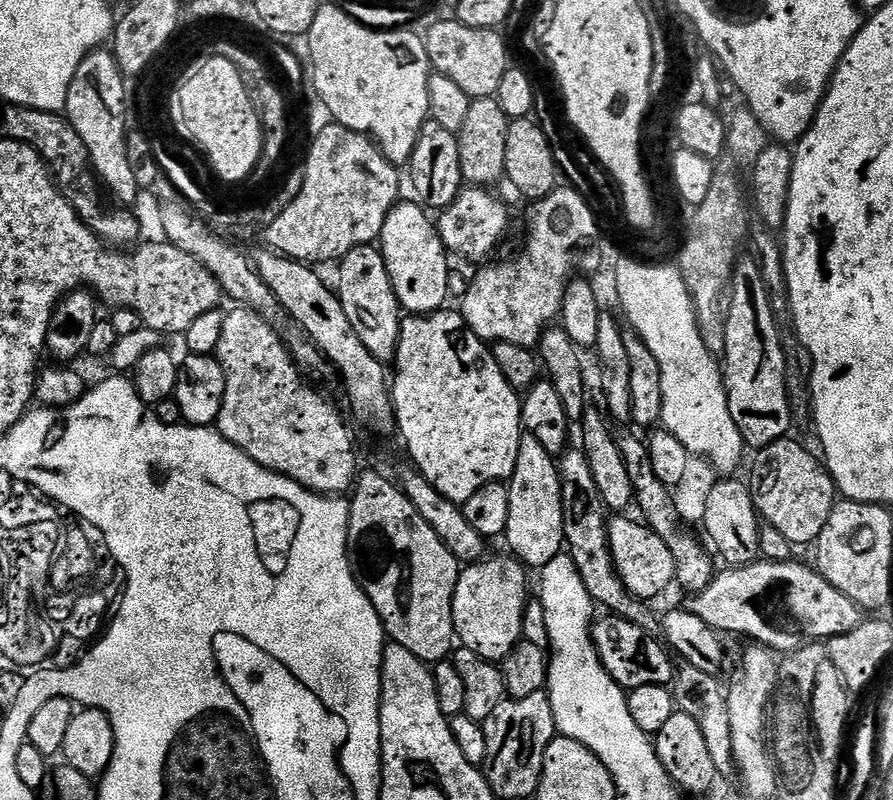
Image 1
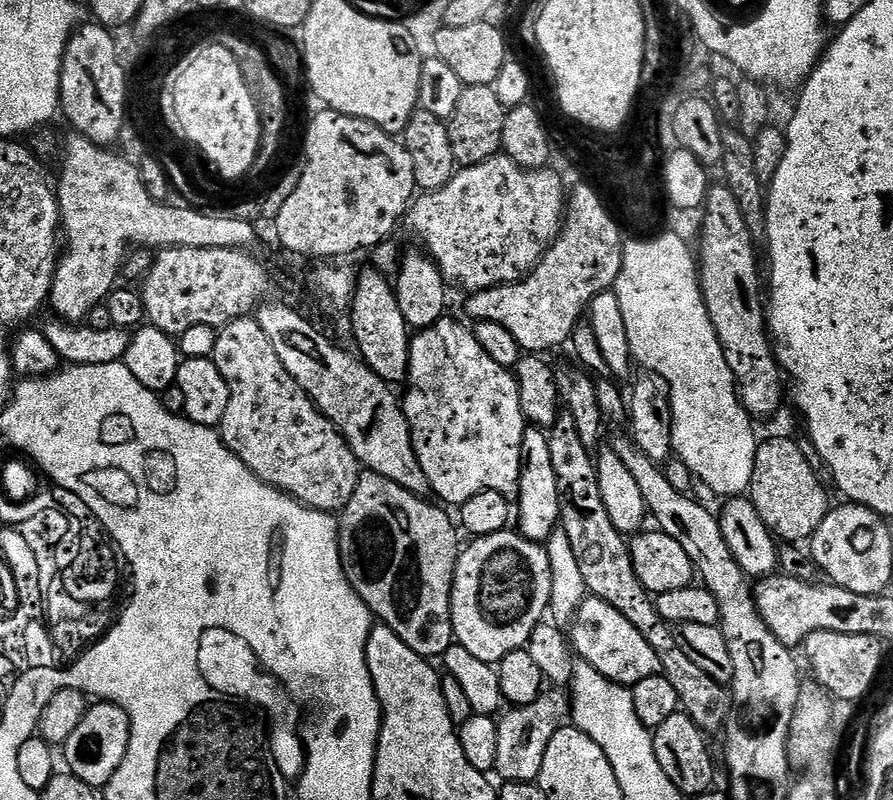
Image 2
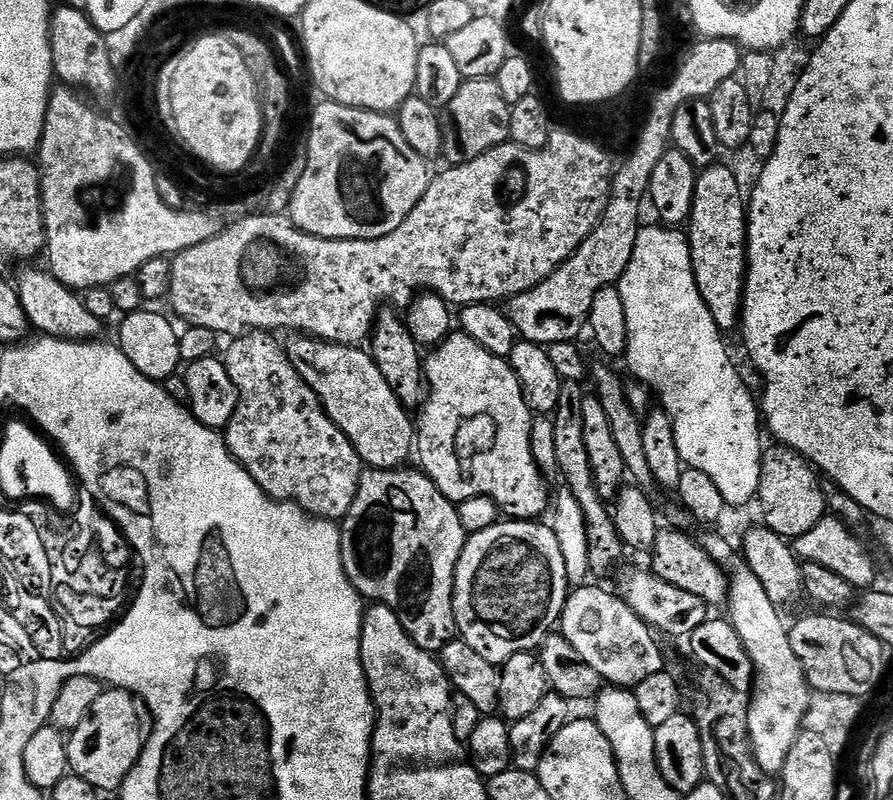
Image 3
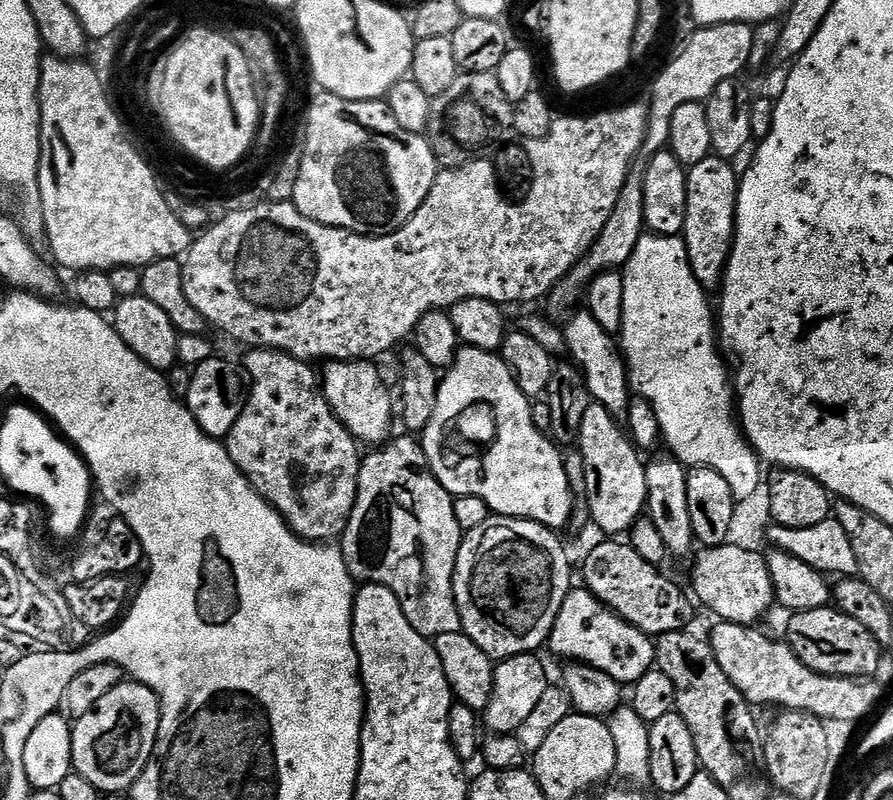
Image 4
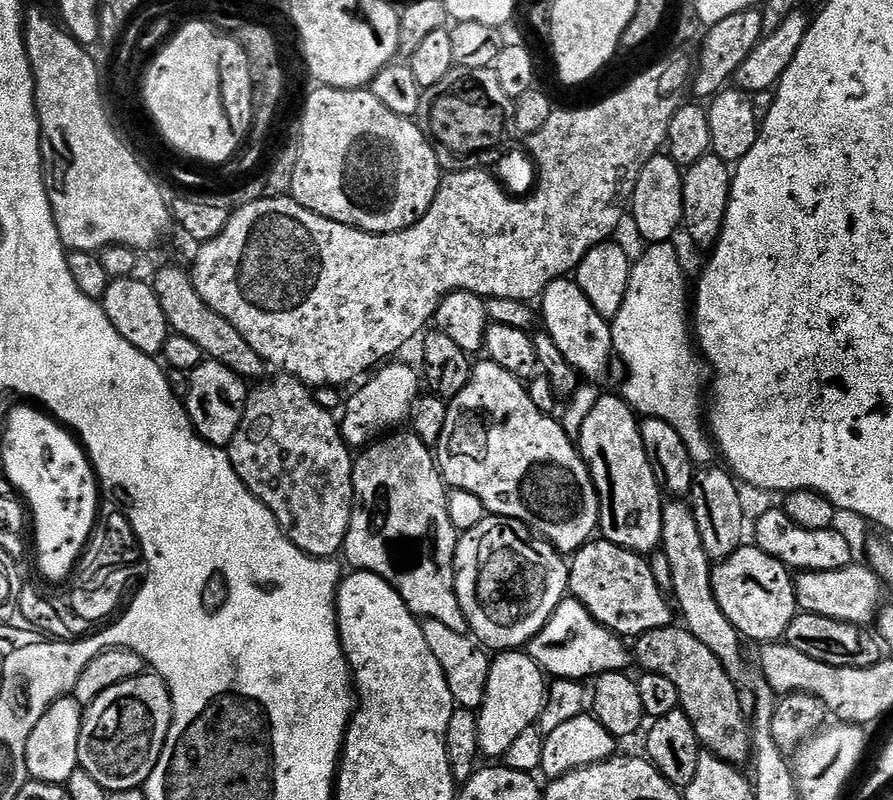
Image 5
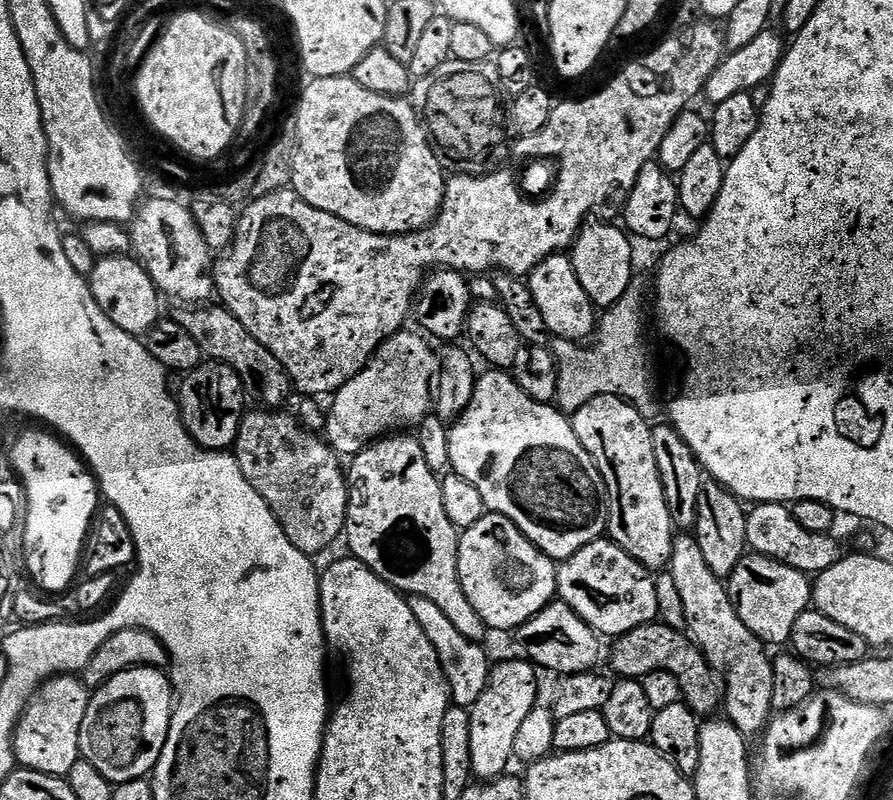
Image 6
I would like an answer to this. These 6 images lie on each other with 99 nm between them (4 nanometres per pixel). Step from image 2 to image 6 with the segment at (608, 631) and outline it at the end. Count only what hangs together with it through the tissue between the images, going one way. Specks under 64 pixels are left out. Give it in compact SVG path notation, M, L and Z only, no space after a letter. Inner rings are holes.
M559 598L553 599L537 616L515 629L515 636L517 642L524 647L523 655L541 669L549 668L559 674L571 674L591 672L599 665L596 663L600 660L601 637Z

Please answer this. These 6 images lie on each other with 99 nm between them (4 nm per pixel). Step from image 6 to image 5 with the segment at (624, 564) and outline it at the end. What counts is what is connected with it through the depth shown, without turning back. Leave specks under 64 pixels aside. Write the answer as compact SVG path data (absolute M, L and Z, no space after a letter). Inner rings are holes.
M603 538L593 539L571 557L568 590L597 622L621 638L635 638L673 623L673 605L665 589L654 582L651 563L641 553Z

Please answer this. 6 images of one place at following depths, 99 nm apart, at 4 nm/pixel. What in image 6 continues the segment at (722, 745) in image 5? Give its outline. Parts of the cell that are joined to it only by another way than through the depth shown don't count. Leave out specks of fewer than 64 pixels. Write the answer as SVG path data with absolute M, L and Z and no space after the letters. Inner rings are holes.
M659 622L643 624L626 634L615 637L612 644L611 671L620 678L642 678L651 672L669 672L678 678L680 691L689 708L701 717L708 718L721 711L726 700L726 689L713 672L700 647L684 632Z

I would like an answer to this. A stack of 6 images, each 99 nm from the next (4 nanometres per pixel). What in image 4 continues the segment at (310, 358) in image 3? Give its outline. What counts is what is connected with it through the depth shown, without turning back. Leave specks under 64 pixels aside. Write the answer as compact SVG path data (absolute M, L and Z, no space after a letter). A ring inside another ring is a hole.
M337 360L337 361L329 361L323 368L323 372L321 373L320 376L320 381L321 381L321 389L324 393L324 397L327 398L328 405L331 406L332 413L335 414L337 418L339 418L340 421L343 422L343 424L347 427L347 430L355 439L364 445L366 444L372 444L368 446L382 446L388 442L388 440L391 439L392 433L392 404L394 408L394 398L392 395L392 398L390 396L390 392L377 368L378 364L374 363L373 361L366 361L366 360Z

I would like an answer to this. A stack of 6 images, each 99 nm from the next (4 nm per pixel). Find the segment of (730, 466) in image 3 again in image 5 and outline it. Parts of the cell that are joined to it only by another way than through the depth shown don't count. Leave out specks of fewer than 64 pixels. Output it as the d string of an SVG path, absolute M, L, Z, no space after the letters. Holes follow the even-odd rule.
M671 243L654 244L645 247L645 252L641 254L640 261L637 259L632 265L632 273L630 274L630 286L626 286L626 298L622 302L622 310L618 310L618 314L610 321L612 325L612 347L615 355L622 363L628 367L628 377L624 380L624 389L622 395L624 401L632 407L632 411L639 414L641 417L653 416L656 419L664 419L681 435L682 441L685 443L686 450L689 451L689 456L692 459L693 465L708 466L713 463L712 452L714 456L714 441L710 435L709 429L706 427L706 400L703 400L700 395L706 392L706 388L700 385L700 364L702 368L702 360L698 355L697 345L694 343L694 328L690 323L690 284L684 281L684 268L680 265L680 260L676 257L676 252L672 249Z

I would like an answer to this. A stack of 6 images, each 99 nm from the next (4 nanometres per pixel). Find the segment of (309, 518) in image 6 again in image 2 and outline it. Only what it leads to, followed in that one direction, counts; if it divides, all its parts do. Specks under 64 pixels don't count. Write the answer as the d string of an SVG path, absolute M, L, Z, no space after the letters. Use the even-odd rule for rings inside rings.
M251 315L241 316L240 319L224 325L217 331L214 354L210 359L214 366L218 366L222 378L226 378L226 386L230 390L230 402L226 406L226 414L218 426L218 431L231 452L258 479L288 493L307 508L333 514L343 510L350 498L354 498L362 465L356 460L351 446L339 429L319 411L315 401L287 373L274 350L273 342L266 338L266 334L262 334L262 326L258 326L258 322Z

